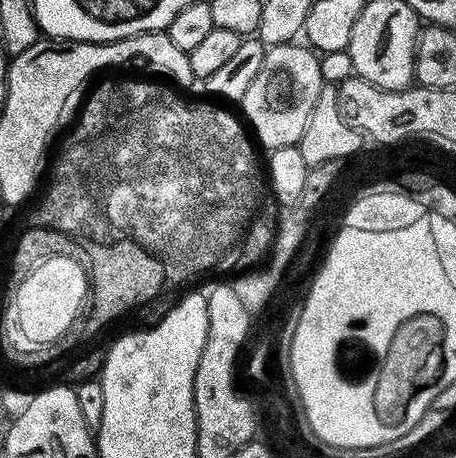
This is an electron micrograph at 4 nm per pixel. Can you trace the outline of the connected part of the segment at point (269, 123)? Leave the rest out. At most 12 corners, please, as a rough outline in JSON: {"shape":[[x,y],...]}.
{"shape":[[271,46],[240,101],[266,149],[298,144],[324,86],[319,56]]}

